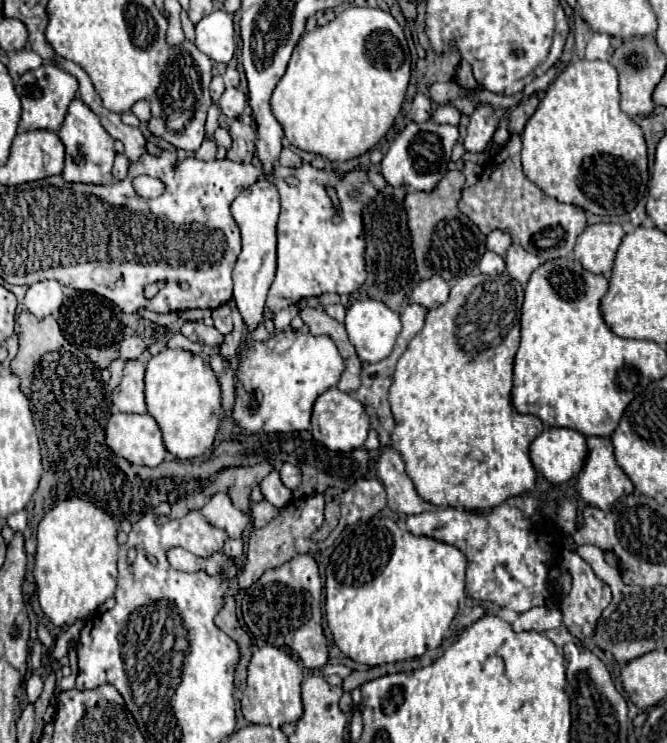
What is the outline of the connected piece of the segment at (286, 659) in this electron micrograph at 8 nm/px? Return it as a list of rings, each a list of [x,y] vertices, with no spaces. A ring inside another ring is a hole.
[[[265,644],[259,650],[255,650],[247,666],[247,686],[241,696],[245,720],[251,724],[271,724],[271,726],[297,722],[303,716],[301,680],[303,672],[299,664],[283,648]]]

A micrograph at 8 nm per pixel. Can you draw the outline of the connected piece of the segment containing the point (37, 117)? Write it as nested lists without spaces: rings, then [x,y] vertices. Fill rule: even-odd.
[[[43,64],[37,70],[25,72],[15,88],[17,88],[17,96],[21,100],[22,115],[21,122],[19,122],[21,130],[59,130],[65,120],[67,108],[69,108],[71,100],[75,98],[79,84],[69,72],[65,72],[53,64]]]

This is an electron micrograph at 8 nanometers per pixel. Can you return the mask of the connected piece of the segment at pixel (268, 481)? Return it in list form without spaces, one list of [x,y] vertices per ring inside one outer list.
[[[273,470],[271,474],[267,474],[261,484],[259,484],[263,496],[267,502],[271,502],[273,506],[281,508],[281,506],[287,506],[291,502],[291,490],[281,482],[279,478],[279,472]]]

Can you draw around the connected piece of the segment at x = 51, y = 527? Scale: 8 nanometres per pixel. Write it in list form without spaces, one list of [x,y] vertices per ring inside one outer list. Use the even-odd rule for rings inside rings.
[[[79,498],[57,502],[39,522],[37,552],[33,564],[33,578],[37,584],[37,600],[43,614],[59,628],[71,626],[77,620],[85,622],[97,614],[97,608],[113,596],[117,588],[117,526],[111,516]]]

